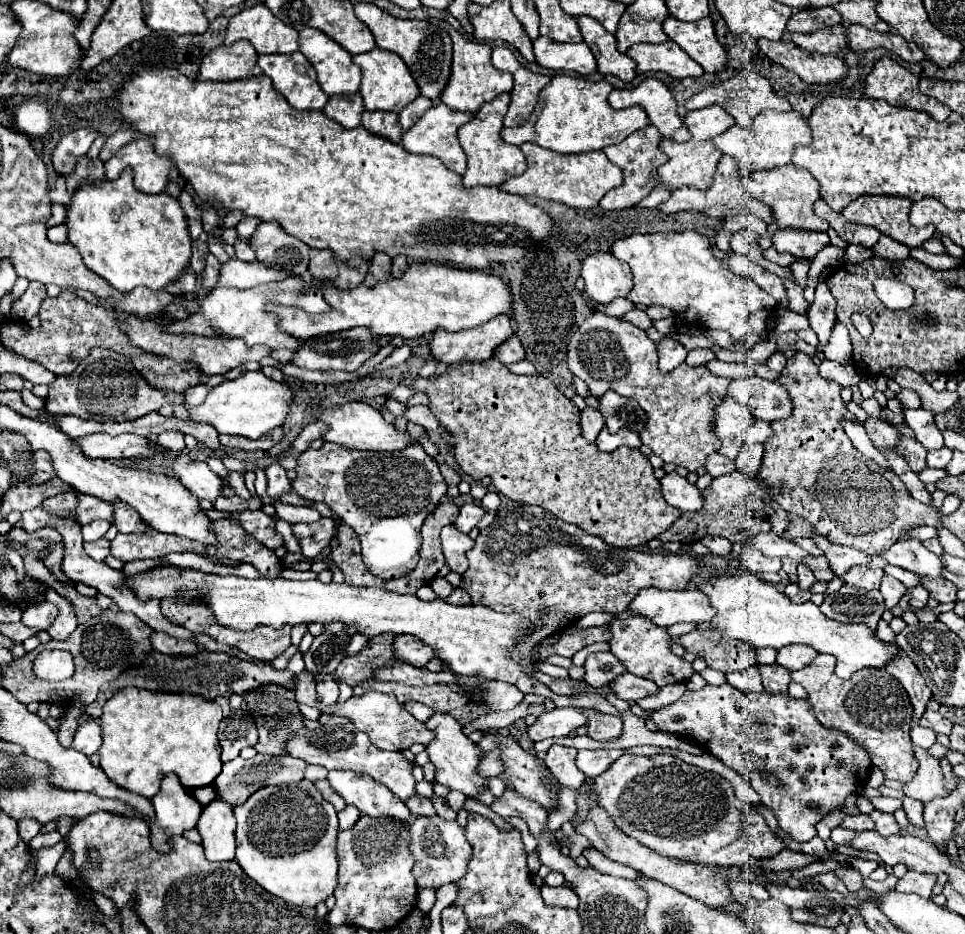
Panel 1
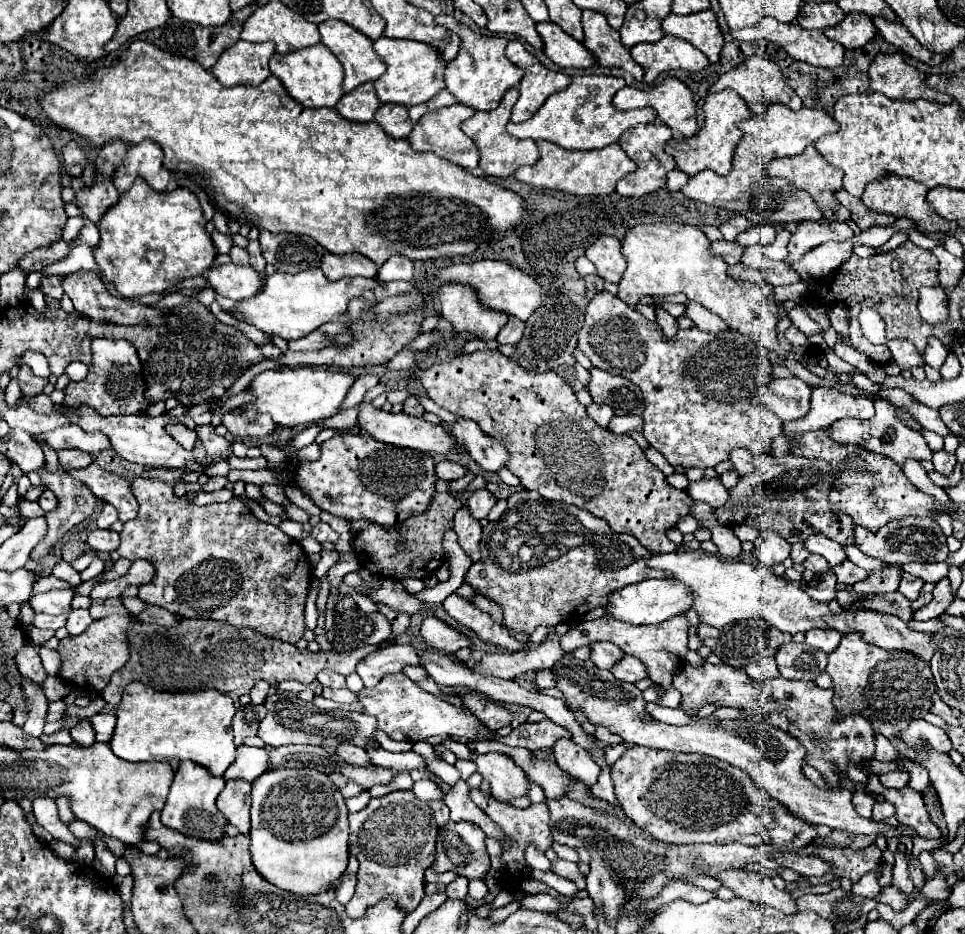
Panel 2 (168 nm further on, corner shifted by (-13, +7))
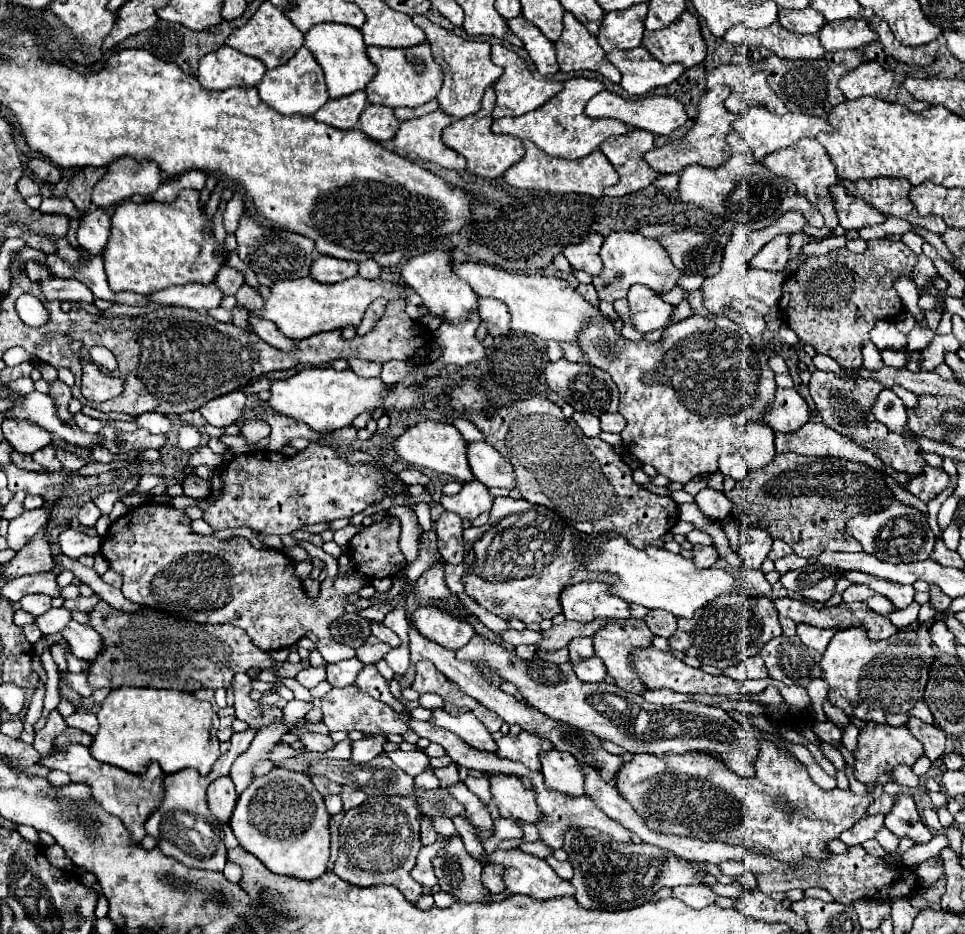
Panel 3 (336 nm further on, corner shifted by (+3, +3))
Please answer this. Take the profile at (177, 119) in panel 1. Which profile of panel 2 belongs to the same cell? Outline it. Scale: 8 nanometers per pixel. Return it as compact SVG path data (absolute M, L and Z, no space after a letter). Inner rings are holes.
M136 40L130 50L114 64L108 68L98 68L98 72L90 78L84 80L80 84L70 84L70 86L62 86L56 88L52 92L40 92L40 104L46 110L48 118L52 122L56 122L62 128L68 128L84 138L88 138L94 146L104 146L112 140L124 140L128 144L138 144L142 140L154 140L156 144L162 146L164 150L164 168L172 170L172 172L182 172L188 176L198 178L200 182L204 182L204 186L212 192L212 200L218 208L222 208L226 214L230 214L234 220L238 220L240 224L250 224L256 226L258 230L270 230L274 234L282 234L282 232L292 232L292 234L304 234L314 238L320 246L324 246L328 252L332 254L362 254L370 260L374 260L376 266L384 264L384 260L388 260L394 254L406 256L410 260L432 260L432 258L444 258L444 256L472 256L480 244L504 238L504 232L516 224L520 224L520 220L524 220L524 198L518 196L516 192L502 188L494 182L488 182L482 176L474 176L468 170L460 168L458 164L452 164L450 160L444 160L440 156L436 156L434 152L416 152L410 148L408 140L396 140L392 136L388 136L384 132L384 128L380 128L380 124L376 124L374 120L370 122L350 122L344 120L334 108L306 108L298 102L294 102L286 88L280 84L280 78L276 76L268 76L262 84L252 86L252 84L240 84L240 86L222 86L216 76L212 76L210 70L204 70L198 62L190 60L190 58L180 58L174 56L170 52L164 52L160 48L156 48L154 44ZM394 198L404 198L404 200L412 200L414 202L426 202L426 208L384 208L386 200L394 200Z

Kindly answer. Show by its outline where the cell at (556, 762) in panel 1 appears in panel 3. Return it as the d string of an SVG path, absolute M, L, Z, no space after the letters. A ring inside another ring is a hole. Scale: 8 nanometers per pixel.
M542 752L542 774L544 784L560 794L568 796L582 796L584 794L584 772L578 760L570 752Z

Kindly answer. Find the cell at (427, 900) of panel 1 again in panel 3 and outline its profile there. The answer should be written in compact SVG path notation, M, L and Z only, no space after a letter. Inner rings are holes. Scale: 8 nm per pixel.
M440 838L436 840L432 846L424 846L418 854L418 860L416 860L416 866L412 870L412 878L416 882L420 882L422 886L436 886L436 876L434 876L434 868L432 868L432 858L436 856L436 852L440 848L444 848L448 838Z

